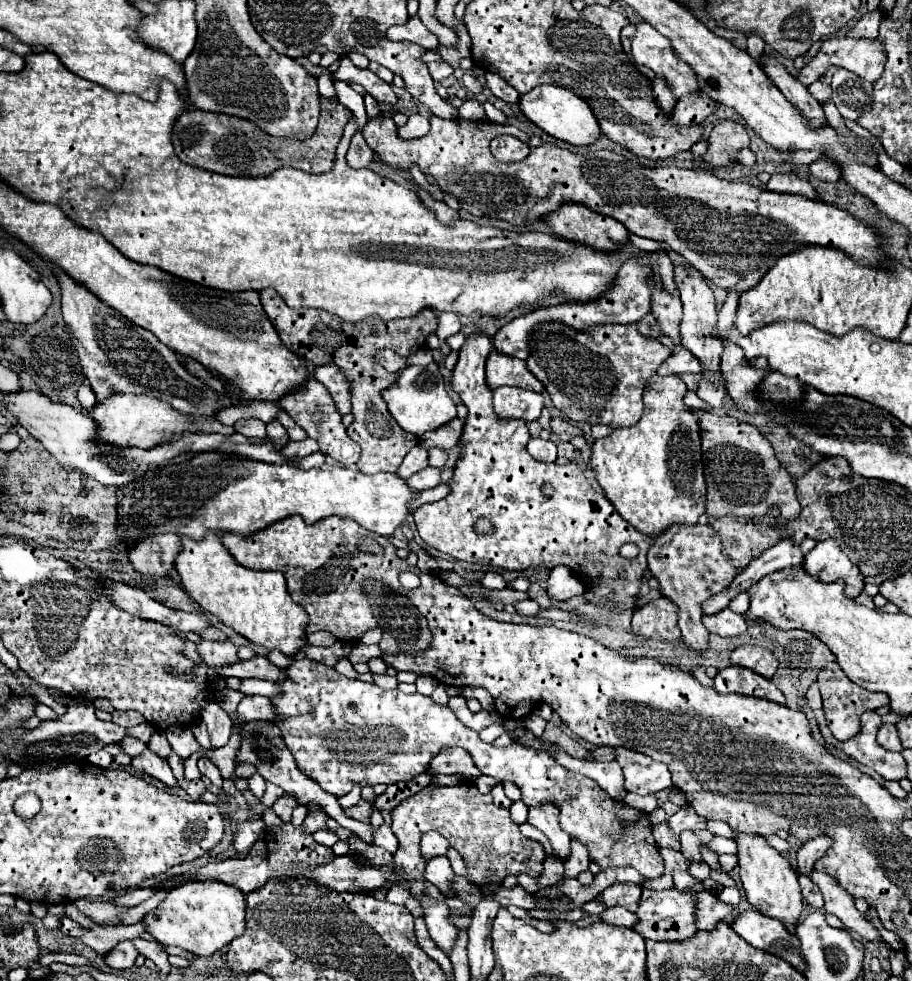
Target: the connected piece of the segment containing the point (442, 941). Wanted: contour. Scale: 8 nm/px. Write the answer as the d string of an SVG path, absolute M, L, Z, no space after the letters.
M419 894L417 900L421 902L423 908L423 920L427 924L429 936L433 936L433 940L437 940L437 946L449 954L451 946L457 938L457 928L449 922L451 920L451 908L443 902L443 900L435 900L433 896L427 894Z

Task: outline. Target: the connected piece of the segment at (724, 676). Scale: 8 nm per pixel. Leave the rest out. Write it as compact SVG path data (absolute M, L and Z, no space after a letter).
M727 666L719 670L719 674L715 676L715 690L737 692L737 694L757 696L777 704L785 704L785 696L771 680L765 680L763 676L757 676L757 672L751 672L749 668L741 668L741 666Z

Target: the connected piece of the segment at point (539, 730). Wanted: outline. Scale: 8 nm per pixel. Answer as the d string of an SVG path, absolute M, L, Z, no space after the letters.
M531 712L531 714L523 720L523 724L525 724L525 728L527 728L529 732L533 732L533 734L539 738L539 736L545 732L545 724L547 724L547 722L545 722L541 716L537 716L535 712Z

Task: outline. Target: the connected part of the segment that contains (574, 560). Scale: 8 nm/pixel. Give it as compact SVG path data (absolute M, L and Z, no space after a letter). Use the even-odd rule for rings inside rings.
M471 334L459 350L459 360L457 360L457 366L453 368L453 390L459 394L459 398L469 410L465 432L461 436L461 458L457 460L455 474L449 480L451 484L449 496L433 504L423 504L413 512L419 536L429 546L457 560L487 564L493 568L527 570L539 564L547 568L555 568L563 564L571 568L587 584L593 582L595 578L601 578L601 584L595 584L593 588L585 592L591 602L605 604L605 606L633 608L639 586L641 586L641 576L647 568L645 556L647 556L649 544L653 544L653 536L635 530L627 520L623 520L613 508L613 504L607 500L607 496L603 492L593 490L593 486L587 482L579 464L575 462L569 462L565 466L547 464L547 462L535 460L527 452L527 442L531 436L529 436L525 420L515 420L515 418L505 420L493 412L491 388L485 382L485 360L491 350L493 350L493 342L485 334ZM545 484L551 484L555 490L553 496L549 498L543 496ZM479 516L487 516L495 524L495 534L481 536L473 532L473 524ZM625 542L633 542L639 546L637 558L625 560L619 556L619 548Z

